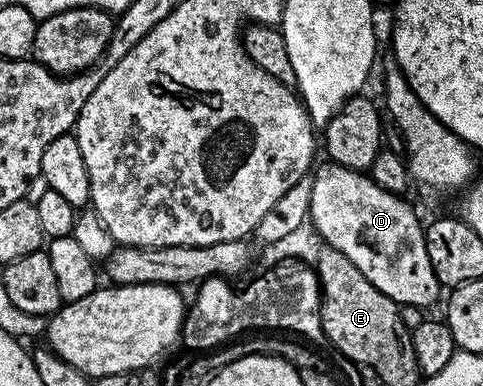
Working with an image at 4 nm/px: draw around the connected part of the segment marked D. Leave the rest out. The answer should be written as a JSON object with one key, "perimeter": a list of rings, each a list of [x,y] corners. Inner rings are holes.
{"perimeter":[[[326,164],[326,169],[318,168],[314,179],[314,191],[311,192],[308,220],[317,228],[324,244],[331,249],[338,249],[383,295],[387,295],[398,306],[420,305],[430,307],[437,301],[439,286],[435,279],[435,271],[431,271],[431,259],[427,259],[427,243],[423,221],[405,202],[404,196],[387,191],[373,182],[372,177],[356,169],[348,169],[342,165]]]}

